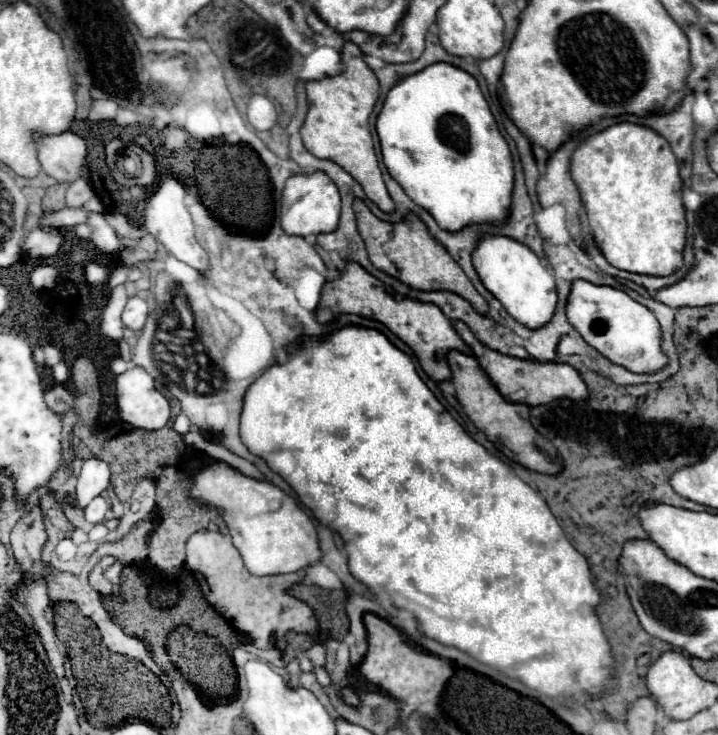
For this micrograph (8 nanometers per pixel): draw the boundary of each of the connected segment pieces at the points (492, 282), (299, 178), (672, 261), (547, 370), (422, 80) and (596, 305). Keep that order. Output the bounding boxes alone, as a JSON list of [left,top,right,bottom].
[[473,235,557,329],[281,171,341,235],[571,121,687,275],[453,321,587,405],[375,63,513,229],[565,279,667,373]]

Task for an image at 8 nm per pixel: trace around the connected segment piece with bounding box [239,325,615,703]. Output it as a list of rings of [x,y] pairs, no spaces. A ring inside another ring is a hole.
[[[345,325],[327,335],[311,337],[309,343],[305,343],[303,337],[297,337],[287,351],[287,359],[283,363],[271,365],[245,391],[239,433],[247,449],[253,455],[265,459],[265,463],[291,485],[301,503],[313,511],[315,519],[340,534],[344,550],[349,555],[349,571],[355,575],[355,579],[365,583],[375,595],[385,591],[397,609],[411,611],[427,637],[471,653],[471,657],[475,657],[477,661],[493,665],[497,671],[519,679],[527,687],[541,691],[553,699],[563,699],[571,695],[579,703],[589,703],[587,695],[597,695],[599,691],[611,689],[615,685],[615,679],[611,679],[613,657],[609,653],[609,643],[603,635],[601,623],[595,615],[599,593],[593,587],[585,557],[581,557],[581,553],[577,553],[569,545],[557,519],[549,511],[547,503],[539,497],[539,493],[463,431],[463,427],[445,411],[445,407],[415,373],[411,357],[399,351],[381,331],[361,325]]]

